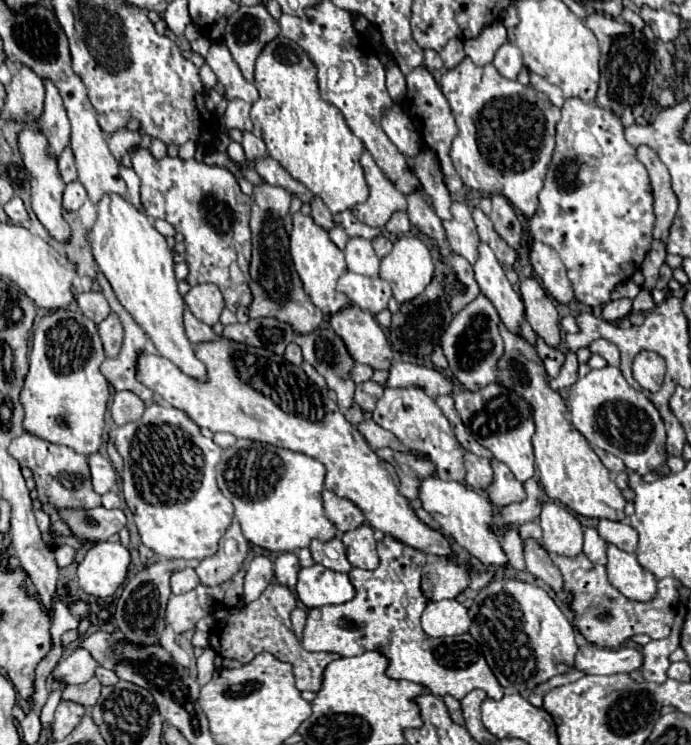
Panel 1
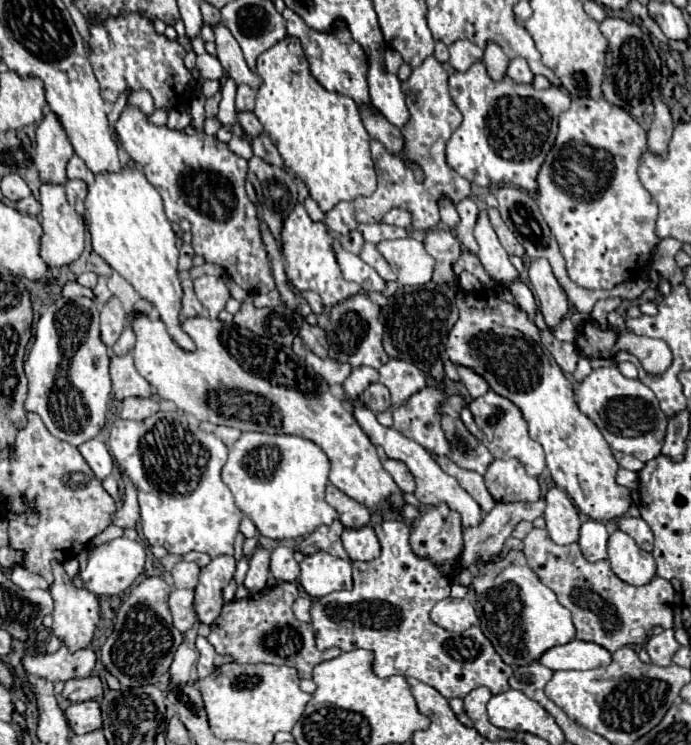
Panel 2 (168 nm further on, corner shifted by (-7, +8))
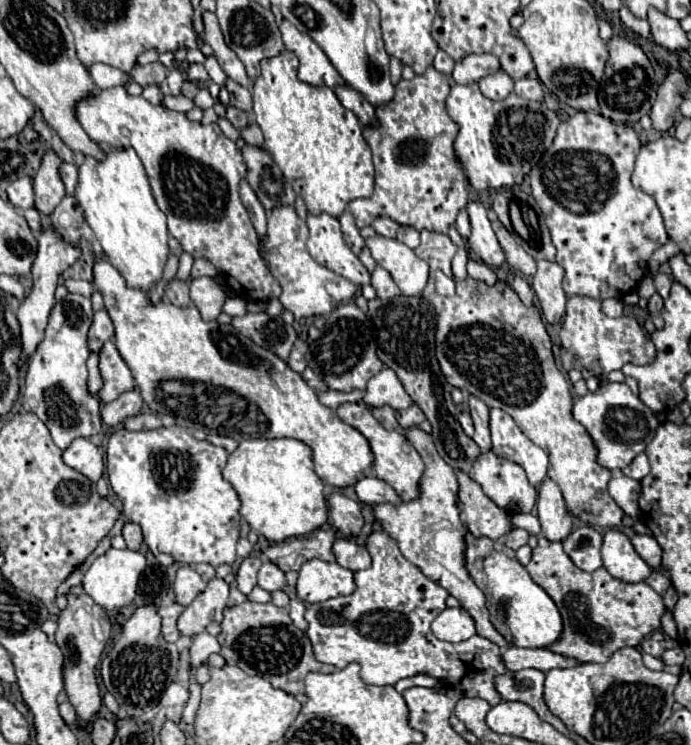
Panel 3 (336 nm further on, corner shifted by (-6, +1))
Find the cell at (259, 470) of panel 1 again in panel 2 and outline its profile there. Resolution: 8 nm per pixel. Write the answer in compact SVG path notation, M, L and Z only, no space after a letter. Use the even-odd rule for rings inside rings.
M243 432L223 466L223 482L231 488L237 508L253 520L261 536L275 540L307 536L339 516L325 502L327 476L329 458L317 444L299 436L263 432Z

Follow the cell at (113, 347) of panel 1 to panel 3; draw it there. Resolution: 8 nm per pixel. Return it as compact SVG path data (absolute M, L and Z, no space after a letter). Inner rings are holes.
M106 311L94 313L94 321L88 331L88 349L100 351L102 345L114 337L114 325L110 321L110 315Z

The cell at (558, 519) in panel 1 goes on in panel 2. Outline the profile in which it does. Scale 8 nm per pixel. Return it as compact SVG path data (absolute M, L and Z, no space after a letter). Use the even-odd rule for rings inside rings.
M551 488L545 496L547 532L555 544L573 544L579 540L579 512L565 490Z

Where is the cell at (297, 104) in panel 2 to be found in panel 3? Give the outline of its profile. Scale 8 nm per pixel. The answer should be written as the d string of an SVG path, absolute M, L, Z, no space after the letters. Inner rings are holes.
M284 51L278 57L262 61L262 75L254 81L254 121L264 133L264 149L270 153L274 163L282 169L286 181L290 181L296 195L300 195L312 215L328 213L340 217L348 201L358 197L370 197L374 191L374 165L372 153L362 137L362 125L354 113L342 109L342 103L334 91L326 85L314 87L302 83L298 77L298 59L294 53Z

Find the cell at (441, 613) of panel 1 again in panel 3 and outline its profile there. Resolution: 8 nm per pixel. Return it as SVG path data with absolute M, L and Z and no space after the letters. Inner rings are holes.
M462 607L456 609L444 609L434 621L432 621L432 631L438 639L442 641L450 641L450 643L458 643L464 639L470 639L472 635L476 635L474 629L474 619L470 617L470 613Z

